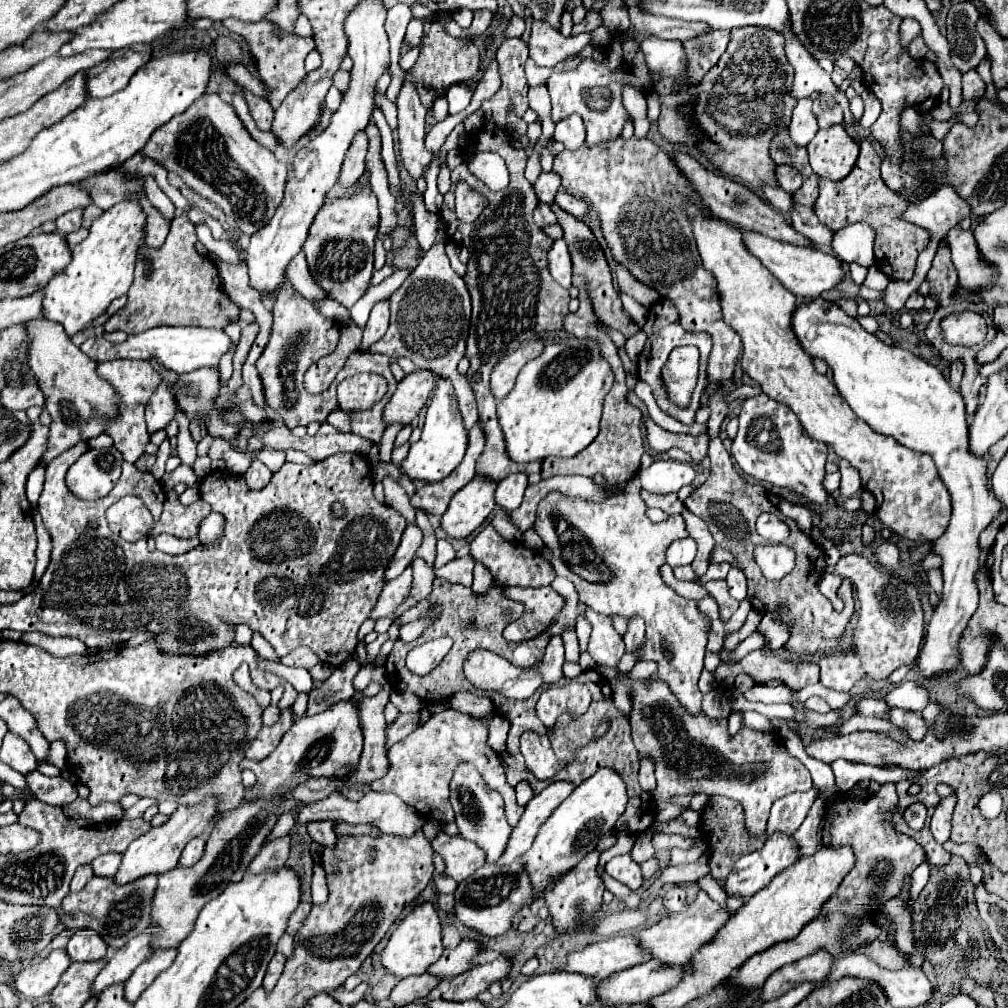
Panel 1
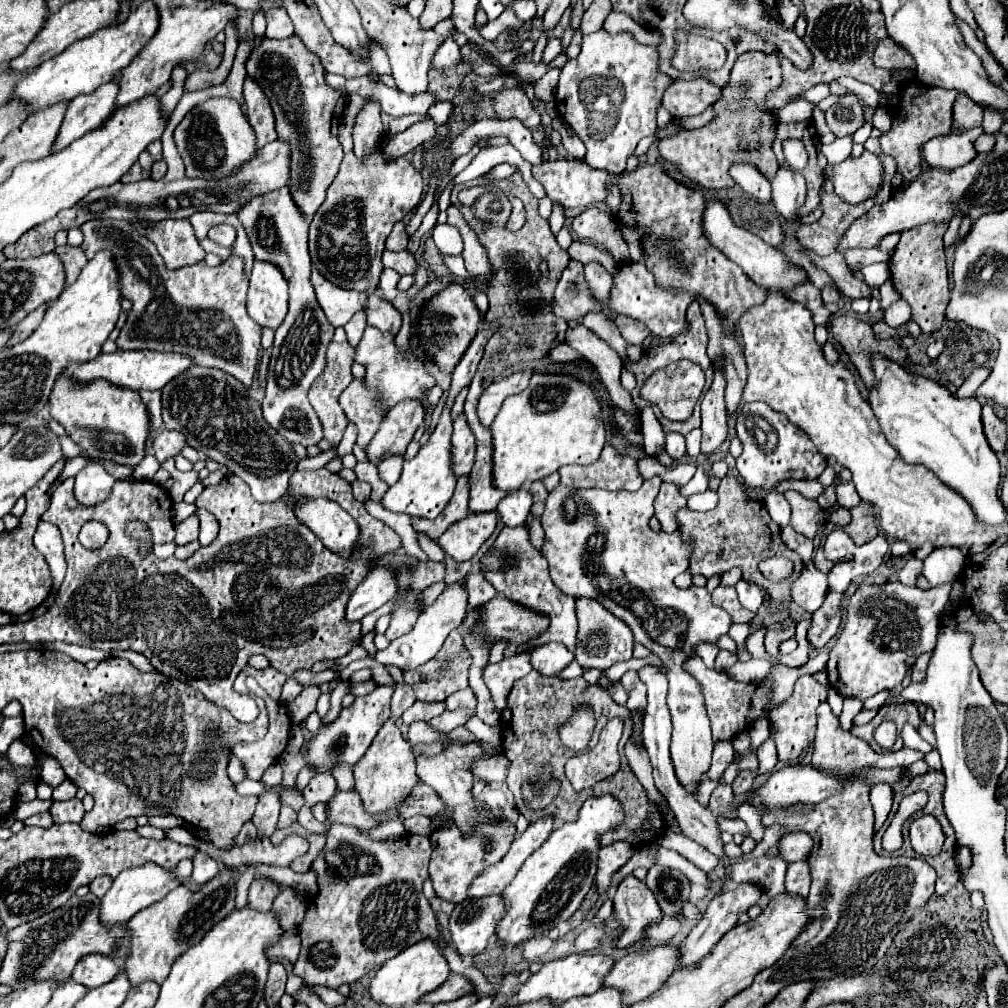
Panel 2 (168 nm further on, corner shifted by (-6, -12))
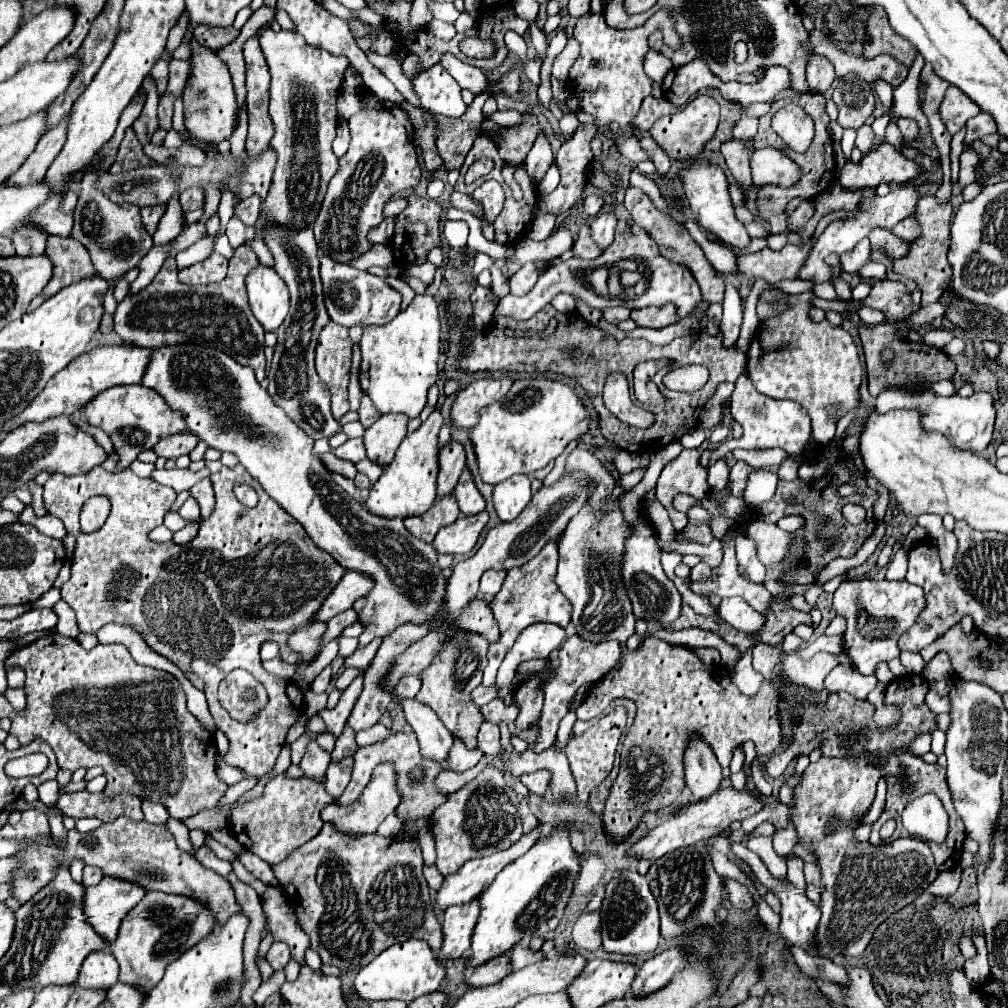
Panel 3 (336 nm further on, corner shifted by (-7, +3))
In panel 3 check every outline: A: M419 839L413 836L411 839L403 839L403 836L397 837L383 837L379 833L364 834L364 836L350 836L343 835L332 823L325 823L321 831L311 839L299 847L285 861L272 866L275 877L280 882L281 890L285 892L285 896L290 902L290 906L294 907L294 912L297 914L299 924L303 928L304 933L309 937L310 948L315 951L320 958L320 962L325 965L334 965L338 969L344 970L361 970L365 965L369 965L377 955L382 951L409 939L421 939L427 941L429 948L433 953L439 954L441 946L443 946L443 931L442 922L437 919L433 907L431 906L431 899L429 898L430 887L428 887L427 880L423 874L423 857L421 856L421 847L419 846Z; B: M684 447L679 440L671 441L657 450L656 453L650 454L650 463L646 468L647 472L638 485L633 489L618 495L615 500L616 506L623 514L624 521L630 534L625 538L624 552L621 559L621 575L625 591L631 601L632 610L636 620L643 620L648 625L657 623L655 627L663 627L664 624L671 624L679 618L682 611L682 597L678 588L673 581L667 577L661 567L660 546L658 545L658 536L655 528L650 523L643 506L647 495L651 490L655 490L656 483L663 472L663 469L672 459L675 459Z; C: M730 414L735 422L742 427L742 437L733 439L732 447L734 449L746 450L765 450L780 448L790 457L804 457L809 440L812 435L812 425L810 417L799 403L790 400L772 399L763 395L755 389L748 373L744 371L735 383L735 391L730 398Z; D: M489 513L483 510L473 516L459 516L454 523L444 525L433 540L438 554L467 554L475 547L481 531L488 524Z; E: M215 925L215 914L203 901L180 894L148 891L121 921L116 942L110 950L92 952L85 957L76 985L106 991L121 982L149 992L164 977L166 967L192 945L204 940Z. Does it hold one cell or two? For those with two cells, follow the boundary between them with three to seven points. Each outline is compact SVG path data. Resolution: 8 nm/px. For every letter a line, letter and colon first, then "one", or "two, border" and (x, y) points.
A: one
B: one
C: one
D: one
E: two, border (110, 949), (119, 968), (118, 981)

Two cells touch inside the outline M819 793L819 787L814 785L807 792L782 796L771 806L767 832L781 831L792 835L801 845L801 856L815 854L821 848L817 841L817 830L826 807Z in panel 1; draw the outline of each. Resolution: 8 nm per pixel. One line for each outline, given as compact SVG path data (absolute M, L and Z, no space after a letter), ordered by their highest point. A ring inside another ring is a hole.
M814 785L807 792L794 792L778 798L772 806L767 823L767 832L787 832L790 835L802 825L808 811L819 798L819 787Z
M819 797L808 811L808 816L802 825L796 829L794 834L791 834L794 840L797 840L798 845L801 845L801 856L815 854L821 848L817 841L817 830L825 811L825 804Z

